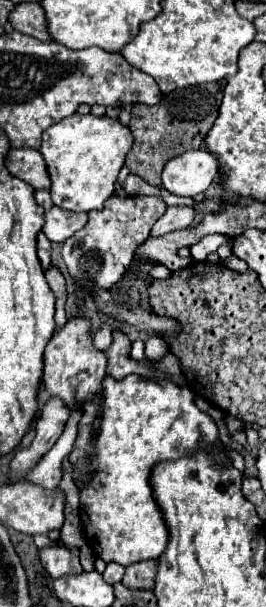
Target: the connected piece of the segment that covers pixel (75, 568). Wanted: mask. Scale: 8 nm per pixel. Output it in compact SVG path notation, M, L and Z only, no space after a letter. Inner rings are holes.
M64 545L40 549L40 561L54 579L64 575L80 575L84 571L78 559L78 551L72 551Z

